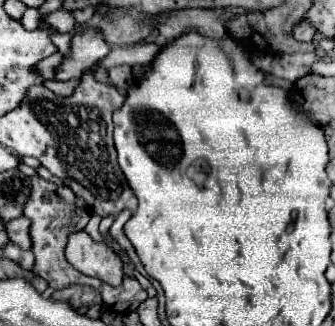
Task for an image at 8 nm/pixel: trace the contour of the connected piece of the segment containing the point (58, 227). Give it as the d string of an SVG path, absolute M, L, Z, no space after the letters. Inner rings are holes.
M30 177L32 189L28 201L24 203L24 217L32 221L30 225L30 239L32 239L32 253L36 255L32 273L46 279L50 291L64 289L66 285L90 285L90 277L78 273L66 259L64 259L64 245L70 233L82 231L90 219L90 209L82 199L78 199L70 187L58 187L52 181L44 181L40 177Z

